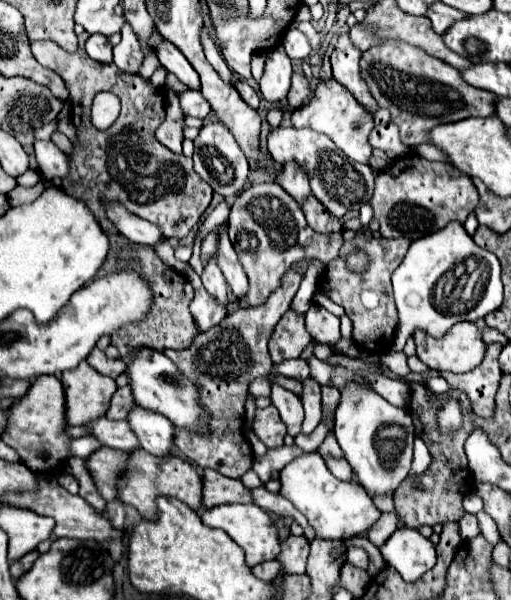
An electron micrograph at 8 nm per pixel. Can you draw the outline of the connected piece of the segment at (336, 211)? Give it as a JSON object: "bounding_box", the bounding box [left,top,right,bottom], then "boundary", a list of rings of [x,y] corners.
{"bounding_box":[268,128,374,218],"boundary":[[[274,128],[268,134],[268,152],[278,164],[296,162],[310,178],[312,194],[322,202],[326,212],[334,218],[342,218],[346,214],[358,212],[364,202],[372,198],[374,192],[374,172],[368,164],[360,164],[350,160],[328,136],[318,134],[314,130],[298,130],[298,128]]]}

